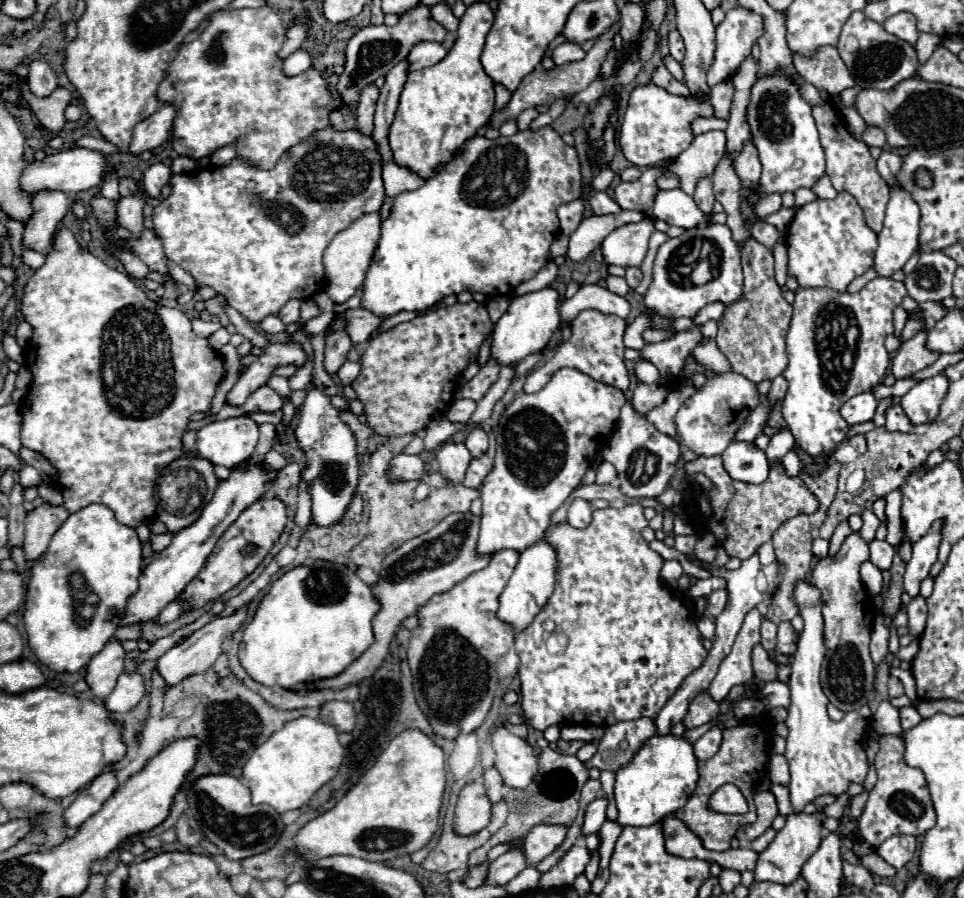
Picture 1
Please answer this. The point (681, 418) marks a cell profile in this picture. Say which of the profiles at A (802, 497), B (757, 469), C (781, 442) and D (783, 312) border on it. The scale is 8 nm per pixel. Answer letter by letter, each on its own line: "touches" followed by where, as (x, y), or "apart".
A: touches (709, 456)
B: touches (726, 447)
C: apart
D: touches (743, 375)

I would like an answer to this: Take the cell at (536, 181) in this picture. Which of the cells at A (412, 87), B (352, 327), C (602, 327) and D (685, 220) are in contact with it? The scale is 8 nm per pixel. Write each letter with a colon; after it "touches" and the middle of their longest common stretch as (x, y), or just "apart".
A: touches (450, 159)
B: touches (371, 312)
C: apart
D: apart

